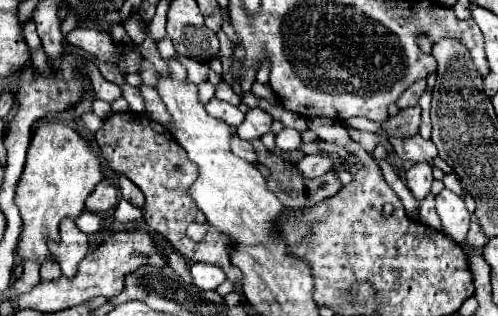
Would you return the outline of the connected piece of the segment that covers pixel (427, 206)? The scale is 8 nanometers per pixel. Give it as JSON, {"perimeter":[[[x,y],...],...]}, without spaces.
{"perimeter":[[[429,194],[421,200],[421,210],[419,210],[419,222],[425,226],[431,226],[433,230],[441,230],[441,220],[435,212],[435,196]]]}

